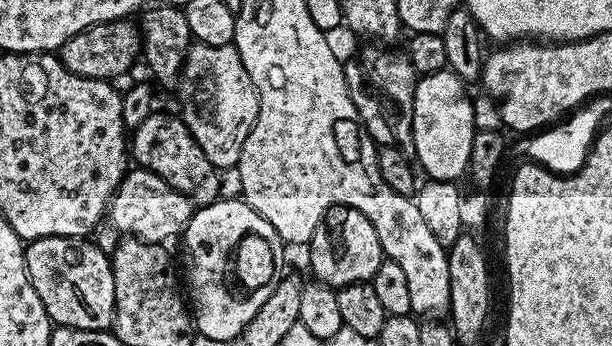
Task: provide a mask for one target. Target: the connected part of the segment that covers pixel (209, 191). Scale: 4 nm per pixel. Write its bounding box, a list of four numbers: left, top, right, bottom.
[130,112,221,207]

